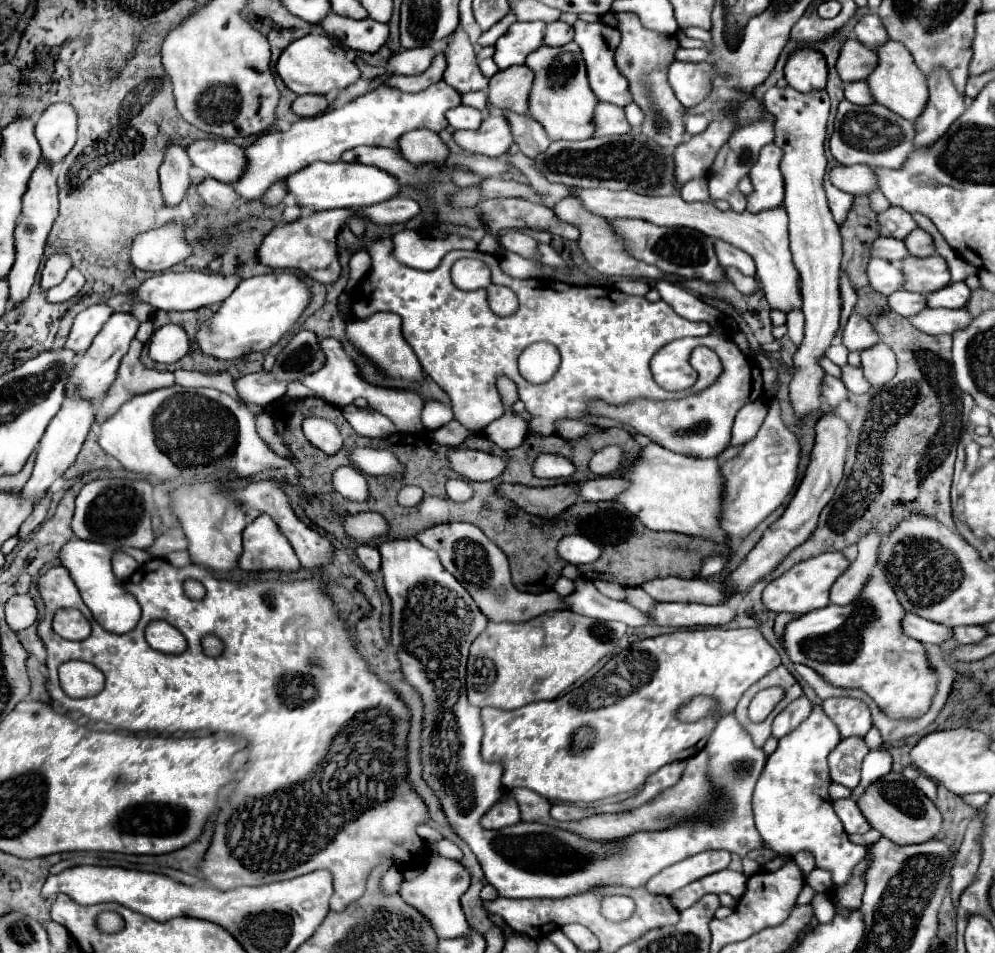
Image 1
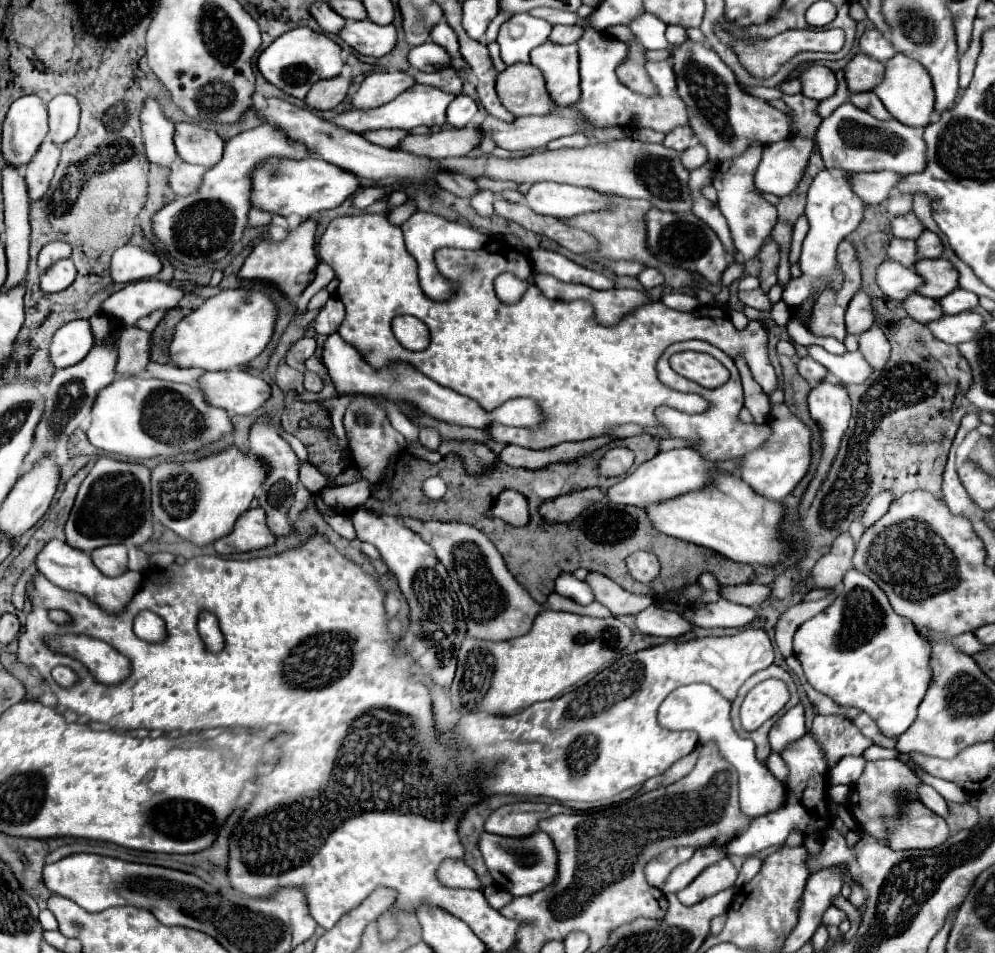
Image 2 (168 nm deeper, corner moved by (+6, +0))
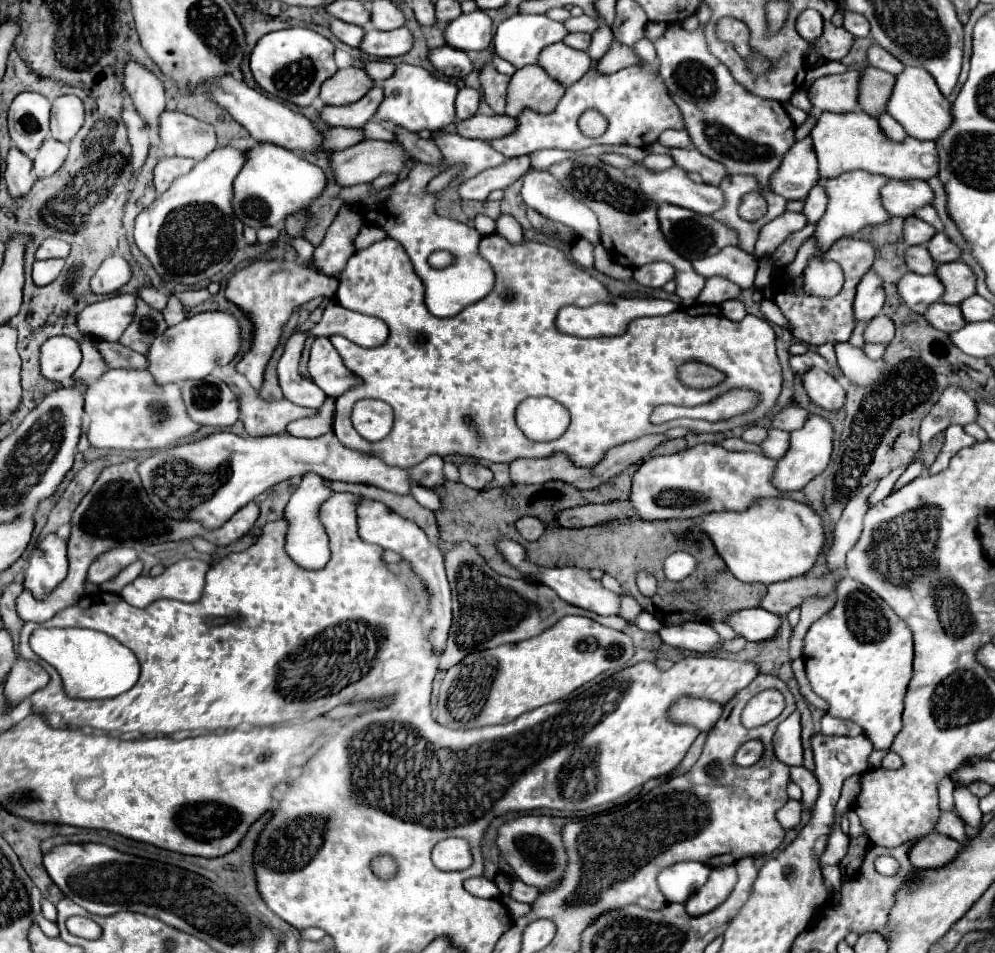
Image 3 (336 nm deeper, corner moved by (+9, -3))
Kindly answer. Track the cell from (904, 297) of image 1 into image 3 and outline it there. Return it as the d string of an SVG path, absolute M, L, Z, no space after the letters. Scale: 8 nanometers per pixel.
M948 303L932 305L932 309L928 309L928 313L924 313L924 317L936 329L946 331L946 333L954 333L954 331L958 331L966 325L966 319L964 319L960 307L958 305L948 305Z

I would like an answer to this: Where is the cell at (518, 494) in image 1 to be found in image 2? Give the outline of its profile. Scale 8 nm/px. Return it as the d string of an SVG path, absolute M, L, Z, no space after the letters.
M585 488L585 490L569 492L569 494L557 496L553 500L545 500L539 506L539 514L547 522L571 522L589 504L603 500L603 496L605 496L603 490L599 490L599 488Z

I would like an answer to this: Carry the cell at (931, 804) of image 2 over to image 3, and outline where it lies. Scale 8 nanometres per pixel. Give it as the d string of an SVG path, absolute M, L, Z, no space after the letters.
M948 811L948 813L942 813L938 825L936 825L936 831L946 835L946 837L952 837L956 839L958 843L966 845L968 843L968 835L966 835L966 827L962 823L962 819L954 813L954 811Z

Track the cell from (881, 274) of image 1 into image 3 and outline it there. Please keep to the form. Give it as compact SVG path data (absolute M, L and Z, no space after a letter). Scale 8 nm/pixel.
M906 273L898 281L898 293L912 311L924 313L930 305L942 301L944 285L936 275Z

